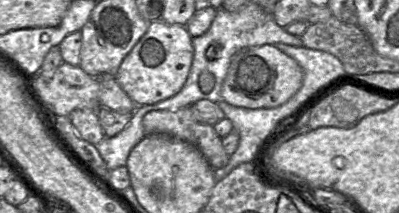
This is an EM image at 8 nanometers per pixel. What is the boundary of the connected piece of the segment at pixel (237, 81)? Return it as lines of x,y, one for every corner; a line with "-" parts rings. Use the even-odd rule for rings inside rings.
262,45
238,52
230,63
221,89
221,99
249,109
275,108
291,99
303,84
303,69
275,45

